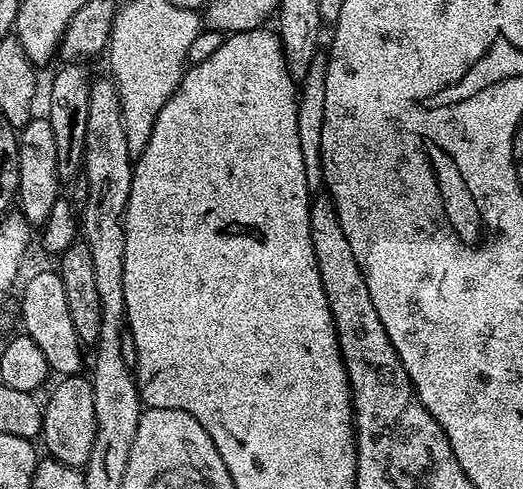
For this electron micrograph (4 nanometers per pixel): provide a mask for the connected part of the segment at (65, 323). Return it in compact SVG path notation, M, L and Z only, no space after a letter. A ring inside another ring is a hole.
M56 270L37 271L25 283L21 291L21 323L24 334L39 345L43 357L47 357L50 372L58 376L75 375L82 370L81 351L83 344L75 333L71 313L67 310L67 297L63 294L63 281Z

